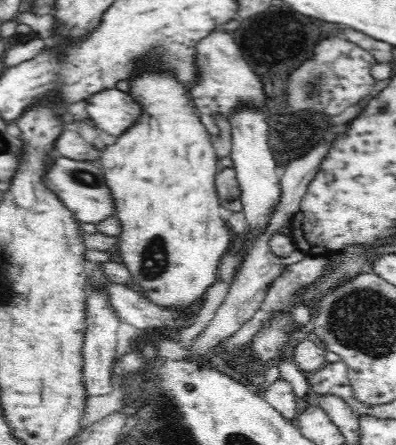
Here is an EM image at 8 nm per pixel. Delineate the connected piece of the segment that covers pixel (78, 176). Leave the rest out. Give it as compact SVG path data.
M47 152L45 168L42 169L42 187L50 195L61 200L74 220L81 223L99 223L105 218L114 216L114 204L111 204L110 192L107 191L101 174L101 166L90 161L73 160Z

